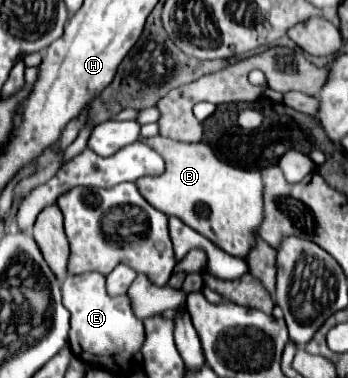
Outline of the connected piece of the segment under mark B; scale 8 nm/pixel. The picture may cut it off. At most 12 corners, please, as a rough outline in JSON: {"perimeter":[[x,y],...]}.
{"perimeter":[[142,141],[166,173],[136,181],[180,217],[246,259],[264,221],[260,171],[224,163],[208,143]]}

